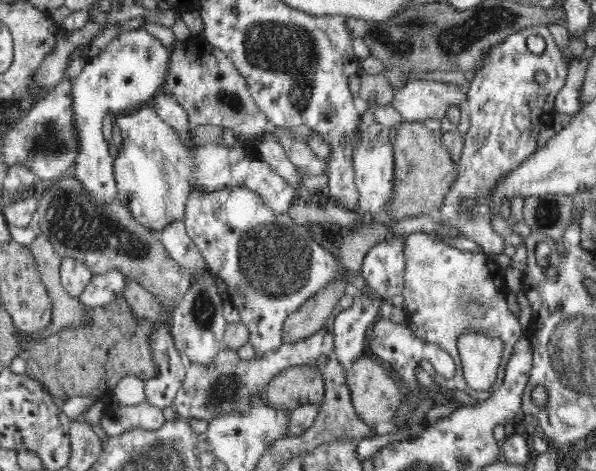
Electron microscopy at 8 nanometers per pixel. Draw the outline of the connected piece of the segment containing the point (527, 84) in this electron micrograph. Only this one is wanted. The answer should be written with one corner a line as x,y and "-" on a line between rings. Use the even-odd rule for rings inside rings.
528,26
508,34
503,41
490,47
481,59
474,79
469,82
467,101
470,105
470,127
458,163
458,177
452,181
448,195
442,202
443,217
448,227
481,245
483,251
502,269
512,265
512,257
504,254
504,238
490,226
488,193
508,170
520,165
536,151
536,139
550,126
556,113
556,95
564,88
568,73
566,54
547,26
-
529,35
540,35
545,39
546,46
542,54
530,52
526,46
-
540,71
548,76
544,86
536,81
536,74

